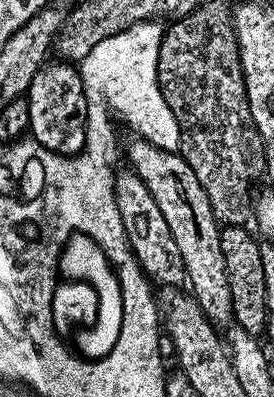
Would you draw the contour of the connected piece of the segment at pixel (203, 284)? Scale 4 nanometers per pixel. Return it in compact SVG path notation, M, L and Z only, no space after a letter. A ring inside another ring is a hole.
M141 137L130 138L134 139L124 143L124 159L130 162L127 163L129 170L138 174L140 181L144 181L148 193L152 193L152 201L160 205L160 213L164 213L168 229L172 229L172 237L176 241L176 246L180 248L180 257L184 257L186 283L194 300L200 305L204 317L208 317L210 324L219 329L229 328L234 317L232 289L228 289L228 269L224 269L224 249L220 249L220 224L208 201L208 193L204 193L204 185L200 185L196 173L192 173L192 165L188 165L188 161L178 151L165 151Z

